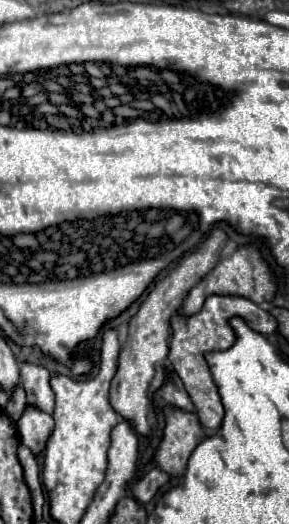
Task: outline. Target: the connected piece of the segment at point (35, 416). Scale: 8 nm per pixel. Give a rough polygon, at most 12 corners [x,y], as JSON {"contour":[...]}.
{"contour":[[27,406],[17,422],[21,444],[41,456],[53,430],[51,414]]}

